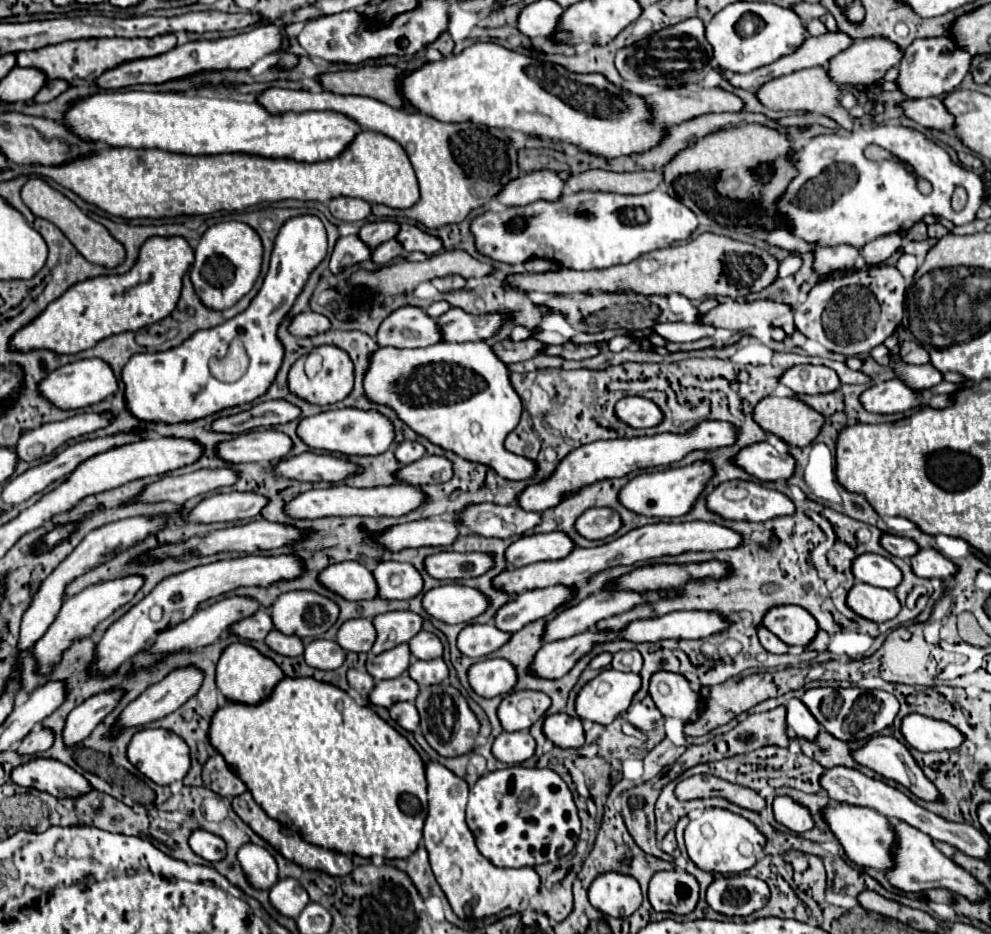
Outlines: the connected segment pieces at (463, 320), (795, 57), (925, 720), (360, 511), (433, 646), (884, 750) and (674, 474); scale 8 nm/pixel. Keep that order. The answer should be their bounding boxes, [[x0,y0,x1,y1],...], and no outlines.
[[437,307,503,343],[729,33,853,89],[901,713,963,751],[283,483,425,519],[409,631,443,661],[851,737,939,801],[617,461,713,517]]

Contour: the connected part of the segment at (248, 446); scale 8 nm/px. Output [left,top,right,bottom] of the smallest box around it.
[217,431,291,463]

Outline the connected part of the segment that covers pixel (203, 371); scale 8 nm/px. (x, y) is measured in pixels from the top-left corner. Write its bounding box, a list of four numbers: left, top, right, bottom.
[121,215,327,425]

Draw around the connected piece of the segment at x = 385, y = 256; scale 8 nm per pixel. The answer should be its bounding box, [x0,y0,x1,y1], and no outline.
[371,239,403,265]

